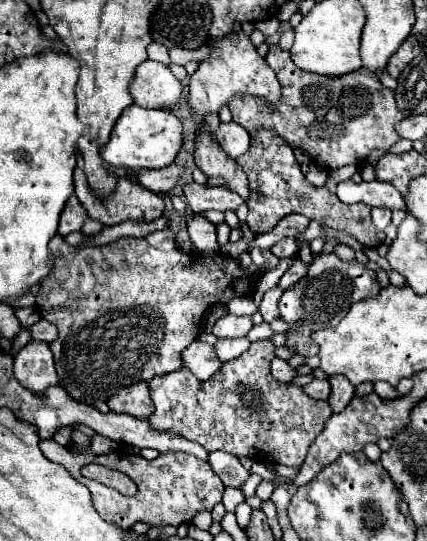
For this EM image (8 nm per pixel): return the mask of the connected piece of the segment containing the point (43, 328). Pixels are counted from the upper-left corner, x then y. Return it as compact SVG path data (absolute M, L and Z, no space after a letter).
M39 320L37 324L31 326L33 338L35 340L45 340L45 342L53 342L59 336L59 330L55 324L49 324L47 320Z

